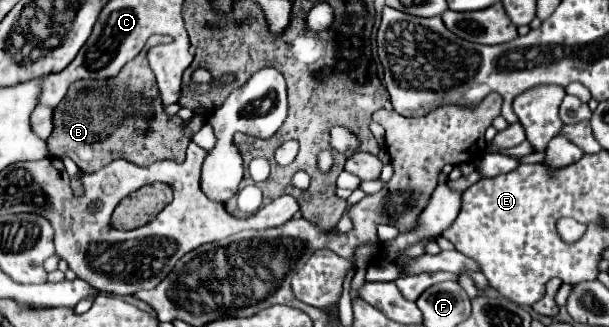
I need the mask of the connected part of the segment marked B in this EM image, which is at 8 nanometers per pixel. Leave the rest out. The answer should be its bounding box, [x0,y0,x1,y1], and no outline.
[47,36,201,172]

